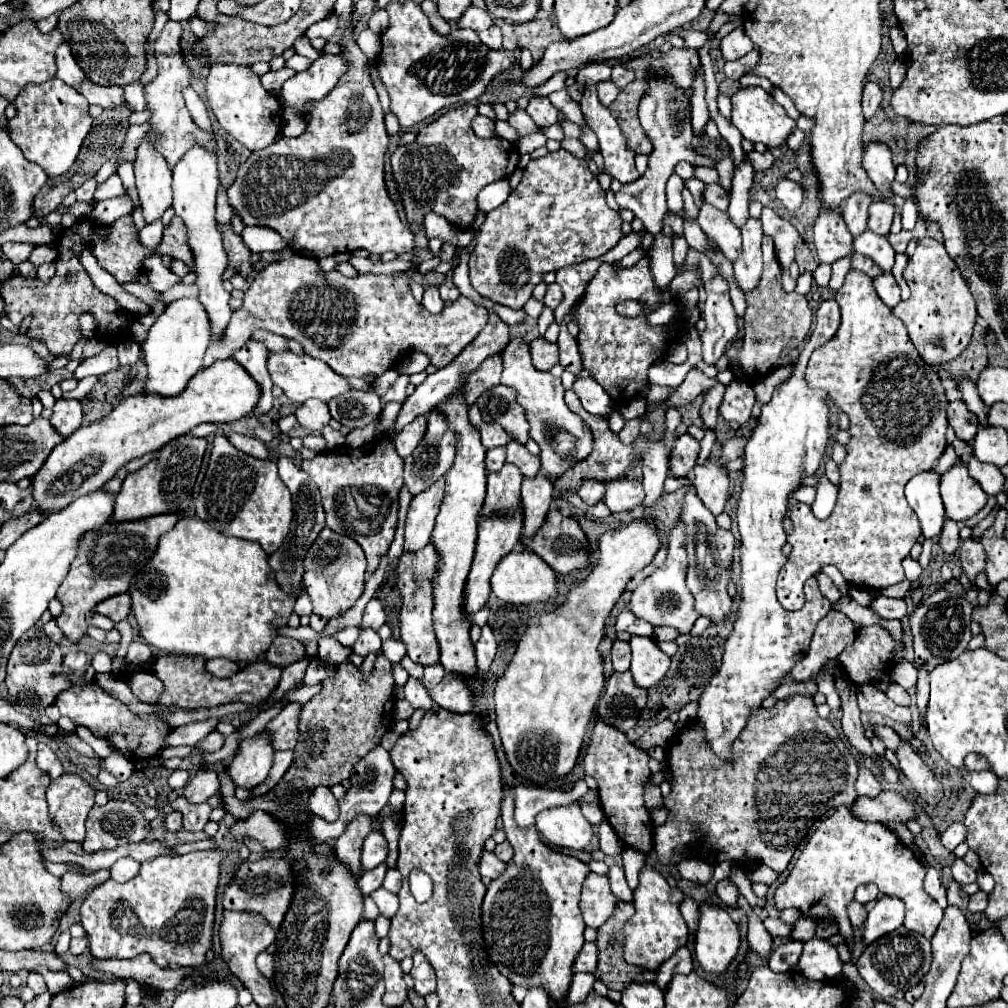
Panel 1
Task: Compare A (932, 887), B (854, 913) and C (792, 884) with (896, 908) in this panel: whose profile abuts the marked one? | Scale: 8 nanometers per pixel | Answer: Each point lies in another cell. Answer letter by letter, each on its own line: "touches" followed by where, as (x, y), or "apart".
A: apart
B: touches (865, 920)
C: touches (902, 901)

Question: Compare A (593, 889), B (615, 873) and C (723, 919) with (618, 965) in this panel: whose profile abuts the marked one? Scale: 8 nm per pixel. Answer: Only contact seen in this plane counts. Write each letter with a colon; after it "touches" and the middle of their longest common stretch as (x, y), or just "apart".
A: touches (610, 914)
B: touches (624, 901)
C: apart

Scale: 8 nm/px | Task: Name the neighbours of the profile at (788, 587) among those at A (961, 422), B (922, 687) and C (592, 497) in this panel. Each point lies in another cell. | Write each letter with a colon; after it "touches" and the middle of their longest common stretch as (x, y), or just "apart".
A: touches (946, 413)
B: apart
C: apart

